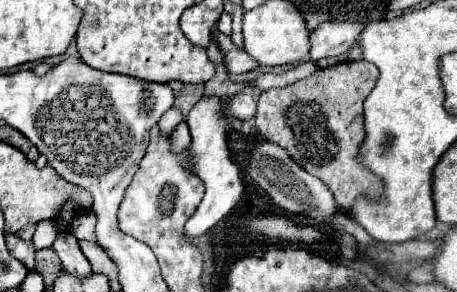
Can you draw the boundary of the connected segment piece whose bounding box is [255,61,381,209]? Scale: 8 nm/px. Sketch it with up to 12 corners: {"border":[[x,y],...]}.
{"border":[[347,61],[263,91],[257,131],[349,209],[379,71]]}

